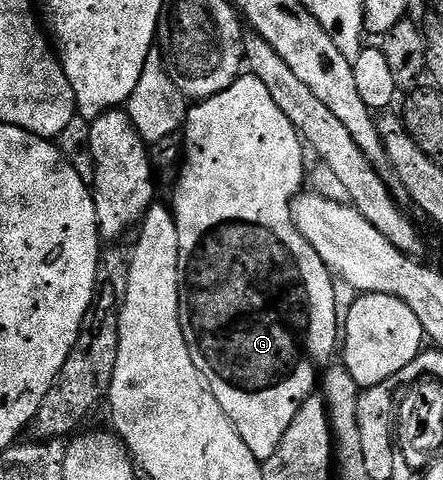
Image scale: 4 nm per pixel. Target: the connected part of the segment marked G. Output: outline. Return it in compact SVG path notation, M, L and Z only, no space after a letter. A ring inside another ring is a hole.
M252 74L238 76L231 89L231 96L237 99L238 108L213 108L213 100L194 103L188 109L183 125L185 138L185 164L181 174L175 181L177 189L173 192L171 207L173 217L179 230L179 270L181 271L181 289L179 290L179 322L183 326L183 338L187 342L187 350L191 350L191 358L199 370L199 374L215 394L215 402L223 406L223 414L231 418L239 438L247 442L247 450L255 454L255 458L264 462L275 454L283 434L287 434L287 426L301 409L301 404L314 392L323 369L330 363L333 351L339 348L339 321L337 319L337 303L335 302L335 277L328 266L315 254L311 242L303 238L293 221L293 201L302 195L307 184L307 164L305 168L306 145L295 125L288 120L283 111L279 110L275 101L268 93L263 82Z

